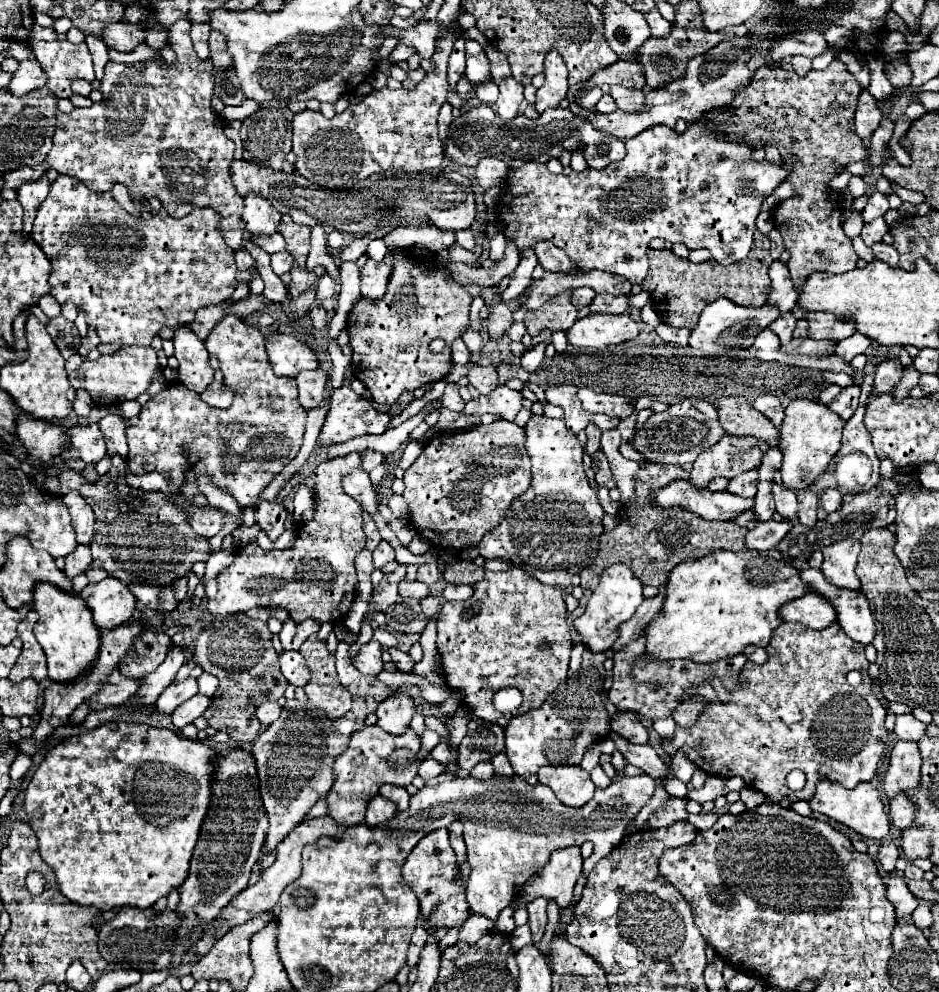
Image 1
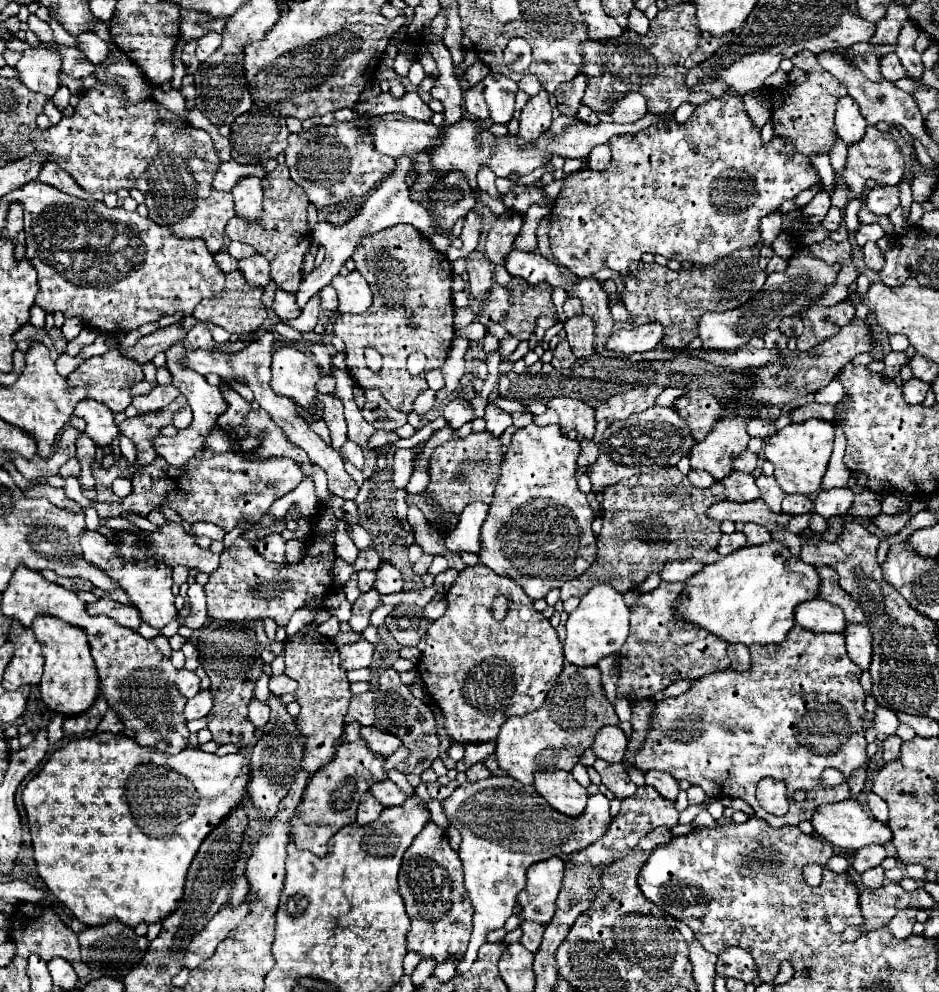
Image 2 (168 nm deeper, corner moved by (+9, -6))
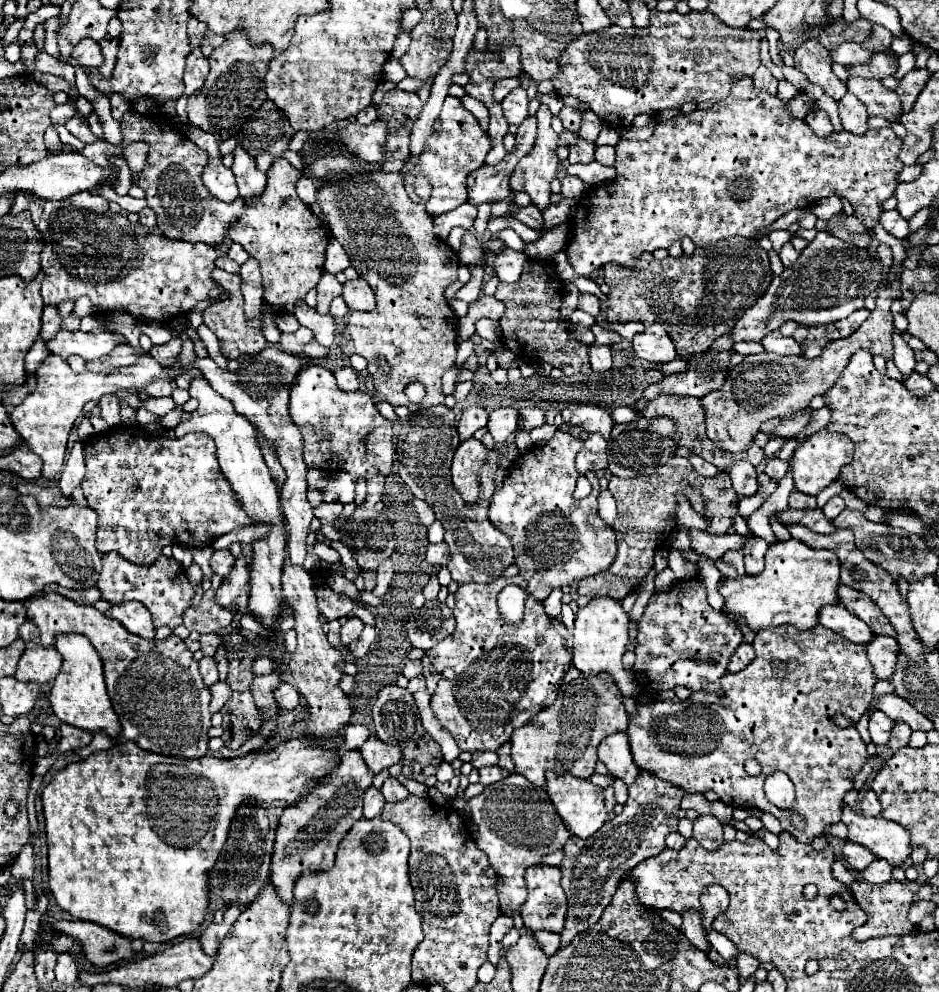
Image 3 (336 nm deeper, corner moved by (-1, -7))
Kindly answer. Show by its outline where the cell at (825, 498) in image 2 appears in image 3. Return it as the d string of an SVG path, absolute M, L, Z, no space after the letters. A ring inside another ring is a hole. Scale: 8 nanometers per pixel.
M832 497L824 507L822 507L822 511L824 511L824 515L828 517L828 519L836 519L842 511L846 509L846 505L844 505L844 499L842 497Z

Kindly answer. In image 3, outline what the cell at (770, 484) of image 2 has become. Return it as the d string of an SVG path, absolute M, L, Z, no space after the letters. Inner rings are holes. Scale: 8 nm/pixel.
M774 457L774 459L766 459L766 471L764 471L764 473L766 473L768 477L780 481L780 479L784 477L786 469L788 469L788 463L786 463L786 461L780 461L778 457Z

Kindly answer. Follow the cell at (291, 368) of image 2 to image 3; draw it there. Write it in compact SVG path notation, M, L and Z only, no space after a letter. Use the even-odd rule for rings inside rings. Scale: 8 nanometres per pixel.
M310 365L300 371L290 389L290 419L302 429L304 461L312 469L326 471L332 455L338 457L338 471L346 471L358 481L374 467L380 475L390 475L394 465L392 421L380 415L374 397L368 391L340 391L330 369ZM330 435L328 451L320 451L320 443Z

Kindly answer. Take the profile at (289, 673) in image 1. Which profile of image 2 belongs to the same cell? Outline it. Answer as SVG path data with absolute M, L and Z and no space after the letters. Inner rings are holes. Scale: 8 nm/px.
M280 674L280 676L272 676L272 678L270 678L270 692L272 692L274 696L288 694L288 692L292 694L296 688L298 688L296 680L290 680L290 678L284 676L284 674Z

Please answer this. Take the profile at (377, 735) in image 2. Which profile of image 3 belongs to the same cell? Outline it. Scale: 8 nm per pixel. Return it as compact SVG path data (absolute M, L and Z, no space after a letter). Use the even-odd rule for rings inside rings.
M372 735L364 743L364 747L360 749L360 753L362 753L362 757L364 757L364 761L366 761L366 765L368 765L368 769L372 773L380 773L382 769L392 767L402 757L402 753L400 753L398 747L382 743L380 739L376 739L376 735Z

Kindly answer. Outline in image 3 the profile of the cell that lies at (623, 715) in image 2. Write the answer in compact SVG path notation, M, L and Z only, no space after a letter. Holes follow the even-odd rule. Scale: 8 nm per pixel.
M596 597L586 607L582 607L576 615L574 623L574 645L572 645L572 663L578 671L586 675L610 673L622 695L636 697L639 684L631 672L622 667L622 655L626 653L628 643L628 615L624 613L620 601L610 597Z

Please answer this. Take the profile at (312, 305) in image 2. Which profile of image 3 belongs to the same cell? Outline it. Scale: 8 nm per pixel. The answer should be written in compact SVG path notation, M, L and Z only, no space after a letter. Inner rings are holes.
M324 273L316 289L318 289L316 311L318 313L328 313L328 307L330 307L332 299L336 299L342 293L342 285L338 283L338 279L332 273Z

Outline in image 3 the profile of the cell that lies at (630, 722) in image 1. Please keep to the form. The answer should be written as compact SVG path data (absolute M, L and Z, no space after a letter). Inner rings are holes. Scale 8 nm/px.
M614 733L598 745L598 759L608 767L608 773L632 785L638 777L638 767L632 761L626 733Z

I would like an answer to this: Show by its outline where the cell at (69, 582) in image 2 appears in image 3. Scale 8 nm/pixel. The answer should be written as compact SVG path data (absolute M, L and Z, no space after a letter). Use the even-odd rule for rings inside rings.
M58 587L56 593L62 595L62 597L70 597L72 601L76 601L80 605L94 605L100 599L100 589L96 589L96 587L80 589L80 591L78 589L62 589L62 587Z

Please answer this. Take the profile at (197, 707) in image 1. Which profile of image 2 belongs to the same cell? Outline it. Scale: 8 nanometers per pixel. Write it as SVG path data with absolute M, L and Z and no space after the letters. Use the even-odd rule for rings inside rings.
M204 690L204 692L198 692L194 698L190 698L186 702L184 718L186 720L204 718L204 716L208 716L210 710L212 710L212 696L210 696L210 690Z

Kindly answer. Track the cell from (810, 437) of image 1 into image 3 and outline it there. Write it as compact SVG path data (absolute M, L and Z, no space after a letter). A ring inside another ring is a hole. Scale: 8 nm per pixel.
M826 429L814 433L810 439L806 439L798 451L794 453L792 471L794 471L794 485L798 491L806 495L818 495L822 489L826 489L832 481L838 479L840 469L850 463L854 457L854 445L852 441L842 433L830 433Z

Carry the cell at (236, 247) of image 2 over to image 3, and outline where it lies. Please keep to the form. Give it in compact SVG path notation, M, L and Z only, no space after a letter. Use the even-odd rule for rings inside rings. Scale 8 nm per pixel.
M232 243L232 245L228 247L228 257L230 257L230 259L234 259L238 265L242 265L250 255L244 251L244 247L242 247L242 245Z

